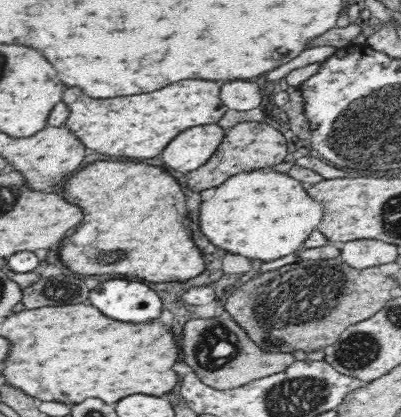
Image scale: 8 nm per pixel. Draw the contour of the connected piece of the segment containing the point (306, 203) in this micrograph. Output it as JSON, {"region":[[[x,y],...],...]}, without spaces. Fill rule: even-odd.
{"region":[[[271,168],[240,172],[218,187],[211,200],[201,203],[201,233],[225,252],[247,259],[277,260],[302,250],[307,238],[318,229],[324,216],[319,201],[307,196],[302,182]]]}

